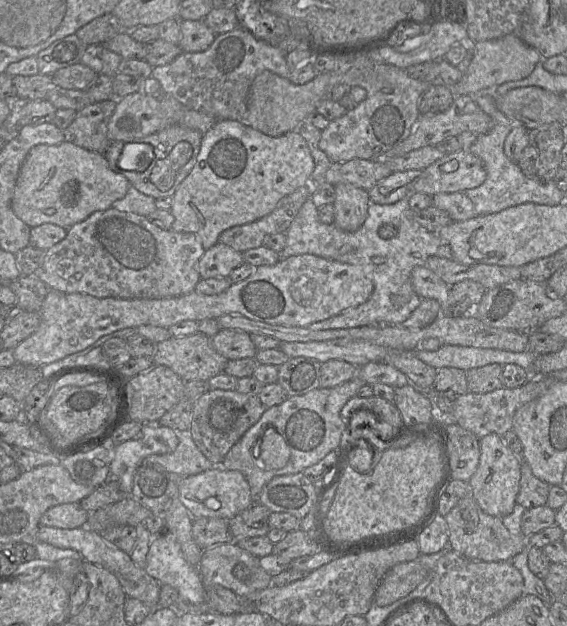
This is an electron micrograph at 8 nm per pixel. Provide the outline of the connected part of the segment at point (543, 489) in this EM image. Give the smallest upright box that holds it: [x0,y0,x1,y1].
[516,461,550,509]

